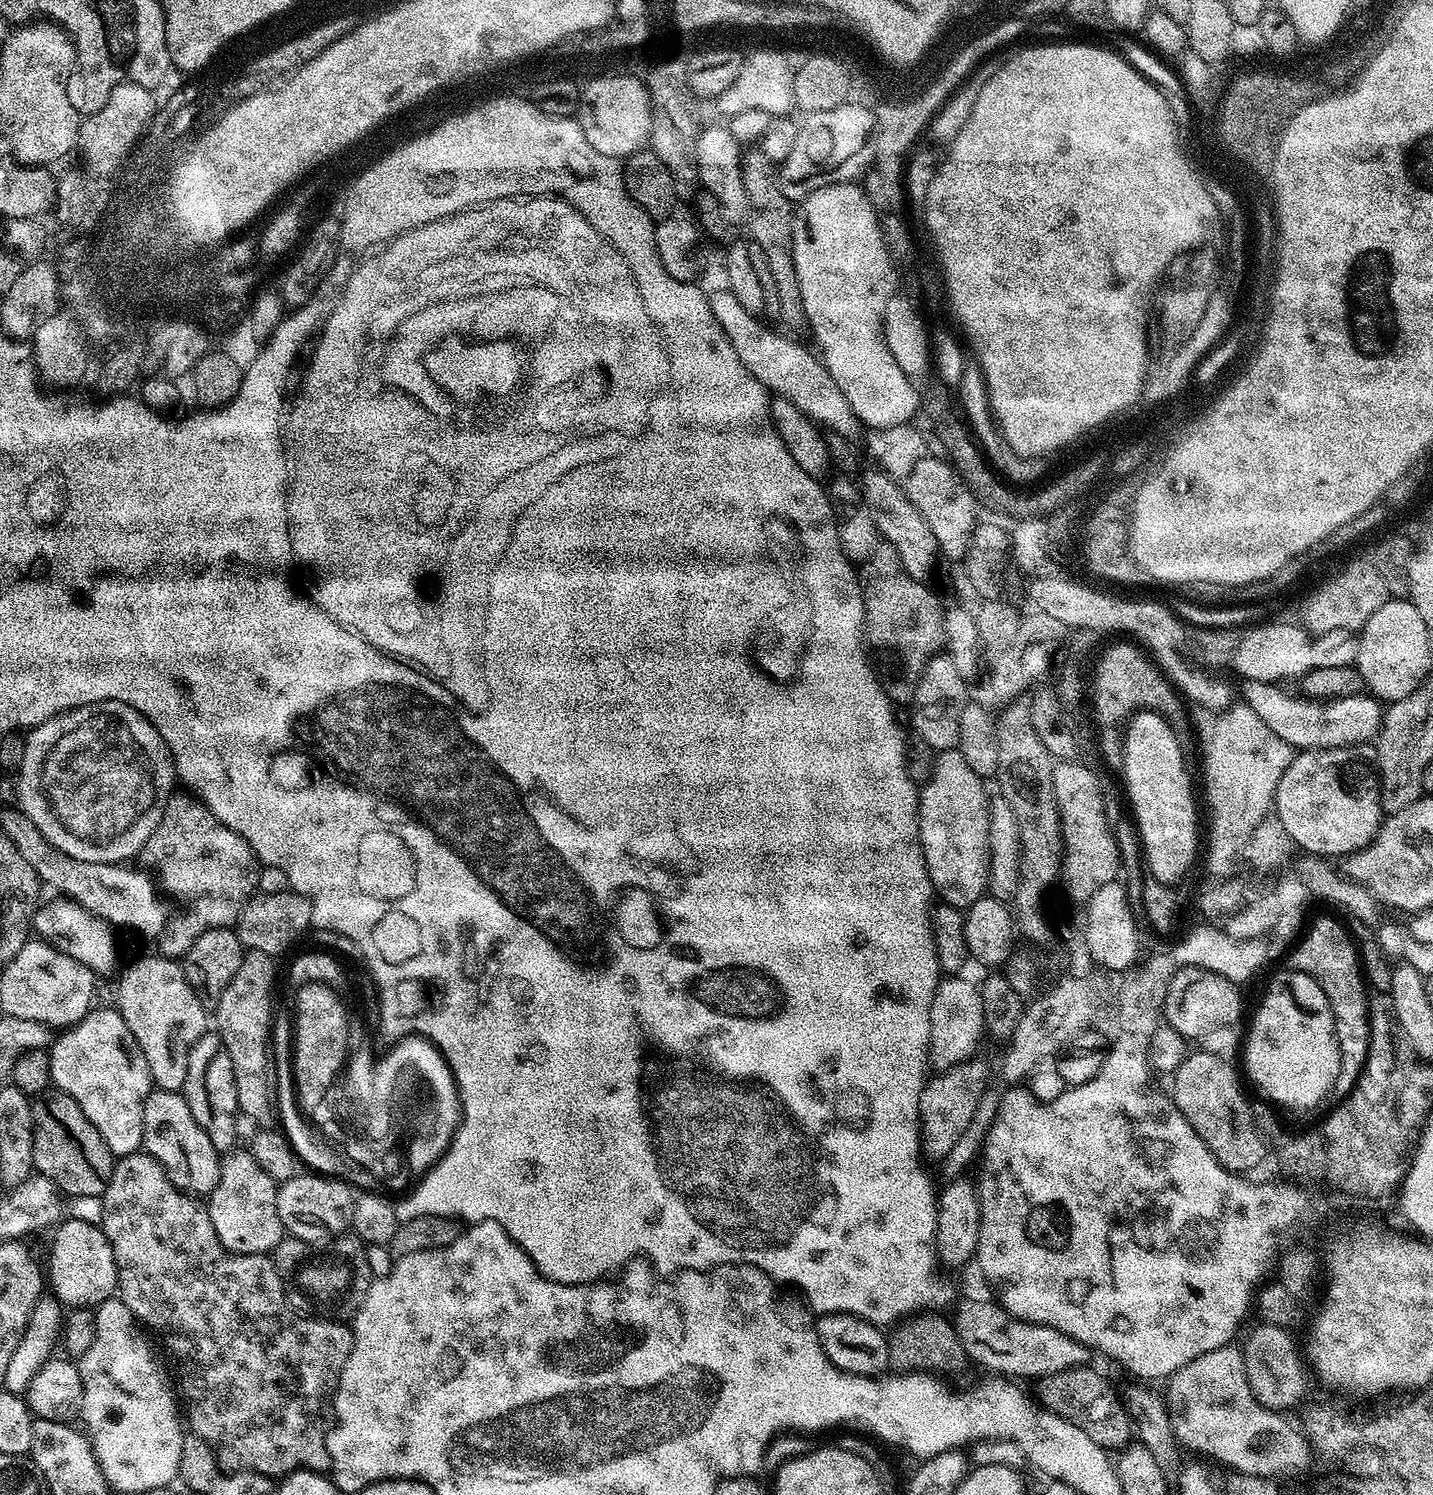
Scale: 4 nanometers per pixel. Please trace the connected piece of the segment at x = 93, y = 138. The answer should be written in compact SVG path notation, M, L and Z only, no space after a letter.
M122 83L110 90L106 106L102 110L87 113L80 122L80 137L76 148L80 152L83 171L92 178L108 176L116 172L129 159L130 153L137 147L138 141L147 133L149 124L156 114L157 97L153 89L143 88L137 84Z

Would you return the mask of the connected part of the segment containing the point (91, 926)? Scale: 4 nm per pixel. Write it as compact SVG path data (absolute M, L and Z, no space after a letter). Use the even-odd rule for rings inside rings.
M56 898L49 904L41 903L34 913L34 932L39 939L49 943L52 947L57 948L59 952L65 952L70 958L82 962L94 974L100 972L112 972L116 968L116 940L112 937L114 932L113 925L88 912L80 904L67 898Z

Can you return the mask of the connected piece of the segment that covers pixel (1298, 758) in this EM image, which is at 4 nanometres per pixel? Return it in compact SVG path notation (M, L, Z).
M1351 746L1348 748L1314 748L1300 750L1292 757L1292 761L1277 782L1276 814L1280 823L1284 825L1286 834L1289 835L1298 849L1312 853L1315 856L1337 856L1347 858L1354 852L1360 852L1366 847L1380 831L1382 823L1382 807L1380 805L1380 774L1374 763L1374 752L1368 746Z

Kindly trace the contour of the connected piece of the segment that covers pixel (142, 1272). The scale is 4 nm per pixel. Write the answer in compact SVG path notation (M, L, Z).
M143 1151L135 1152L132 1156L119 1157L112 1165L112 1173L110 1174L110 1182L106 1186L106 1190L103 1194L102 1206L102 1218L100 1219L99 1225L104 1229L106 1238L110 1242L110 1250L114 1252L114 1262L116 1263L116 1282L118 1285L118 1296L119 1299L124 1301L125 1306L132 1311L133 1316L136 1317L137 1321L145 1329L153 1328L154 1331L160 1335L162 1343L168 1347L168 1352L172 1355L172 1360L176 1363L176 1376L180 1379L180 1392L179 1395L182 1397L182 1404L188 1407L188 1416L186 1412L186 1424L189 1429L195 1435L198 1435L204 1439L205 1442L212 1448L213 1454L216 1455L216 1463L220 1465L221 1469L226 1472L257 1472L263 1476L270 1476L273 1478L283 1478L290 1475L291 1472L305 1471L305 1472L318 1472L321 1474L329 1471L330 1465L328 1463L328 1428L326 1423L324 1424L324 1407L329 1407L330 1401L333 1399L336 1391L336 1384L340 1381L340 1371L346 1366L346 1358L350 1354L352 1349L352 1329L347 1323L338 1320L329 1320L327 1318L311 1318L307 1320L304 1316L295 1316L292 1313L290 1305L284 1301L284 1295L286 1295L286 1289L283 1282L280 1280L280 1275L276 1272L276 1265L271 1255L265 1254L259 1256L258 1254L234 1254L230 1250L226 1250L226 1246L222 1246L222 1242L218 1242L218 1234L214 1230L214 1222L210 1222L210 1214L208 1213L207 1207L203 1203L200 1204L195 1195L181 1192L180 1189L175 1188L170 1182L168 1175L164 1173L164 1167L154 1159L153 1156L145 1154Z

